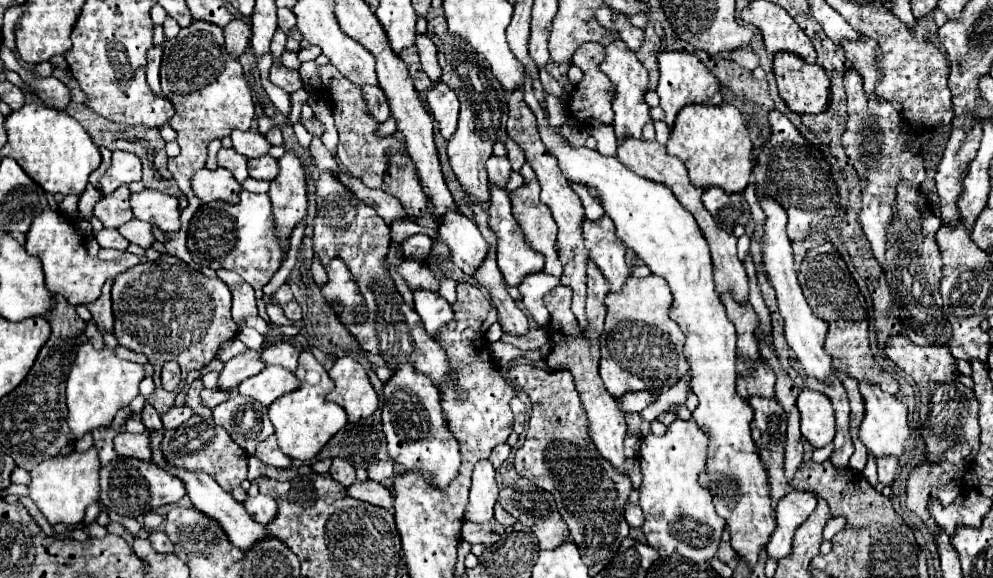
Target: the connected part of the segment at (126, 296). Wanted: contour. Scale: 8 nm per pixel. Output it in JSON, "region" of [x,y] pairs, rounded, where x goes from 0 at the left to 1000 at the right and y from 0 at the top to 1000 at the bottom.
{"region":[[[163,439],[157,453],[143,453],[135,464],[129,464],[127,471],[123,471],[121,478],[115,481],[115,495],[113,495],[113,529],[115,529],[115,581],[119,585],[119,595],[135,606],[135,609],[143,609],[149,616],[149,626],[155,633],[155,664],[157,675],[155,682],[149,689],[149,696],[161,713],[165,716],[173,696],[175,696],[175,678],[167,678],[161,668],[161,640],[163,630],[169,623],[177,623],[183,637],[183,661],[179,668],[179,675],[185,671],[187,664],[187,644],[191,640],[203,640],[220,609],[220,602],[234,588],[240,578],[240,564],[232,547],[232,526],[234,526],[234,512],[230,495],[222,484],[222,481],[209,481],[199,467],[193,467],[187,453],[183,453],[177,443],[169,443]]]}

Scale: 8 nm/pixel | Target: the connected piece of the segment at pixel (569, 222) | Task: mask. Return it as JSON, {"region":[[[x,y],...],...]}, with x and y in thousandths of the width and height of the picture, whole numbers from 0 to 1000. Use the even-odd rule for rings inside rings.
{"region":[[[516,159],[512,163],[512,215],[510,215],[510,225],[512,225],[512,235],[528,260],[530,266],[530,280],[536,287],[536,294],[540,298],[542,304],[542,315],[546,322],[546,332],[544,332],[544,346],[556,363],[556,374],[562,388],[562,439],[564,439],[564,450],[566,450],[566,460],[568,460],[568,471],[566,471],[566,491],[568,495],[574,495],[578,502],[578,516],[576,516],[576,540],[578,547],[582,550],[584,557],[584,567],[592,567],[592,557],[590,557],[590,543],[588,543],[588,522],[590,522],[590,464],[592,464],[592,446],[594,446],[594,436],[592,429],[588,426],[588,412],[586,412],[586,384],[588,384],[588,356],[582,343],[582,336],[576,329],[576,322],[572,318],[572,311],[566,304],[562,284],[560,284],[560,273],[556,266],[552,266],[550,253],[546,249],[544,242],[544,232],[542,232],[542,218],[540,218],[540,204],[536,197],[536,190],[528,180],[526,166],[522,159]]]}

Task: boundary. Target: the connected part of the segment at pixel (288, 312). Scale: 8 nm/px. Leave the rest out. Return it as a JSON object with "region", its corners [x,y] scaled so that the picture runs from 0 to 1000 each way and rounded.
{"region":[[[294,519],[294,522],[290,522],[290,526],[280,526],[280,529],[286,536],[286,547],[288,547],[290,554],[302,554],[304,536],[302,536],[302,526],[300,526],[298,519]]]}

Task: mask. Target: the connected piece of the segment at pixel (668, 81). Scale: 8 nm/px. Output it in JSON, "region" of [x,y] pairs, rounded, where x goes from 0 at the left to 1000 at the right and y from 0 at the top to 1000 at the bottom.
{"region":[[[667,90],[667,93],[663,93],[663,111],[665,111],[665,138],[663,138],[661,159],[665,166],[665,183],[671,197],[669,211],[673,215],[673,221],[679,218],[683,194],[693,180],[711,180],[711,183],[727,180],[725,142],[715,128],[715,121],[699,93]]]}

